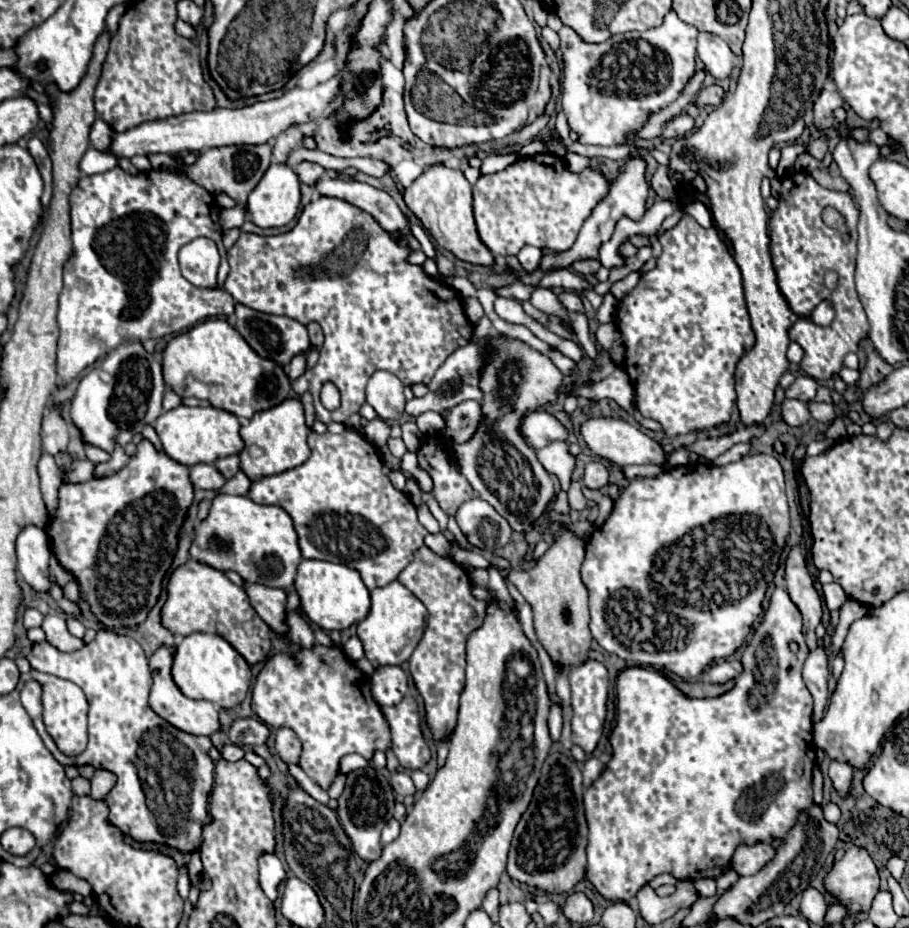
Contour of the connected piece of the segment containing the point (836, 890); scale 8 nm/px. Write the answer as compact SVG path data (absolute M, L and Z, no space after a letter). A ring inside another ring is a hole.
M851 846L841 860L833 862L825 878L825 888L833 898L857 904L867 912L879 892L879 872L869 852L865 848Z

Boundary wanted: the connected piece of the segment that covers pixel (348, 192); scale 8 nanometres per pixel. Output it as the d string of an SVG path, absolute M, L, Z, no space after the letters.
M323 176L323 178L315 184L315 188L317 188L317 192L323 194L323 196L335 196L335 198L341 198L341 200L345 200L345 202L349 202L349 204L361 208L363 212L369 212L369 214L381 224L381 228L385 228L385 230L393 236L393 240L397 240L397 244L405 244L405 248L409 248L411 252L421 250L419 240L411 234L411 228L409 228L407 218L403 216L403 212L399 210L397 202L395 202L387 192L377 190L377 188L369 186L369 184L355 182L355 180L337 180L337 178L329 178L329 176Z

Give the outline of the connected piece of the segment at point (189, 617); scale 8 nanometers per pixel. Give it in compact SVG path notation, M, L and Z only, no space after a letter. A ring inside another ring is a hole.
M191 558L175 568L167 580L167 600L161 608L161 624L175 636L187 636L193 632L219 634L247 660L249 666L263 662L271 650L273 632L249 606L245 590L235 586L223 572ZM217 606L225 606L229 612L219 612Z

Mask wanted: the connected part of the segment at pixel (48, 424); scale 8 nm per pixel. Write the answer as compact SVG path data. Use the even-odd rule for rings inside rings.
M51 410L43 418L43 448L49 454L57 454L61 450L67 450L69 444L69 432L67 432L67 422L61 418L59 410Z

